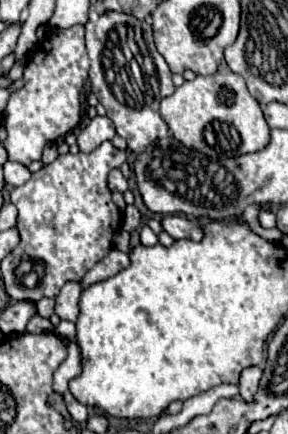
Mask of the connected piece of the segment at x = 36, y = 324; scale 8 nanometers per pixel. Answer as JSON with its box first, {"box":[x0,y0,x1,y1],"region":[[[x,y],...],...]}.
{"box":[26,314,55,333],"region":[[[36,314],[32,319],[28,322],[26,326],[26,332],[28,333],[47,333],[54,332],[55,328],[49,319],[45,319]]]}

